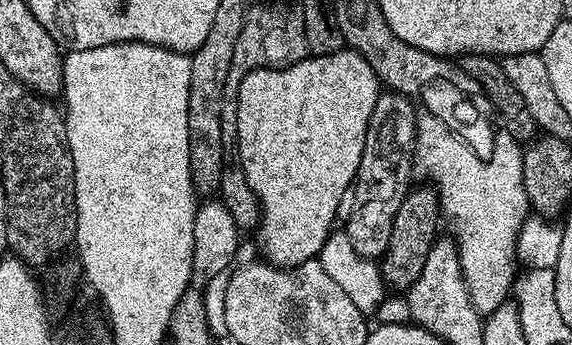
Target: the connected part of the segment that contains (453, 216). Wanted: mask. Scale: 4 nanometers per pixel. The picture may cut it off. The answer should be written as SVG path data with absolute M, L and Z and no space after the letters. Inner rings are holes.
M429 113L422 118L418 130L418 170L425 174L434 187L439 199L443 217L452 225L451 233L456 241L457 252L460 254L462 276L469 290L473 306L481 316L493 314L503 302L509 301L518 277L517 242L523 224L530 217L530 207L526 188L524 187L524 150L521 143L514 140L507 130L496 131L496 151L489 161L480 158L451 130ZM440 146L440 158L432 150Z

